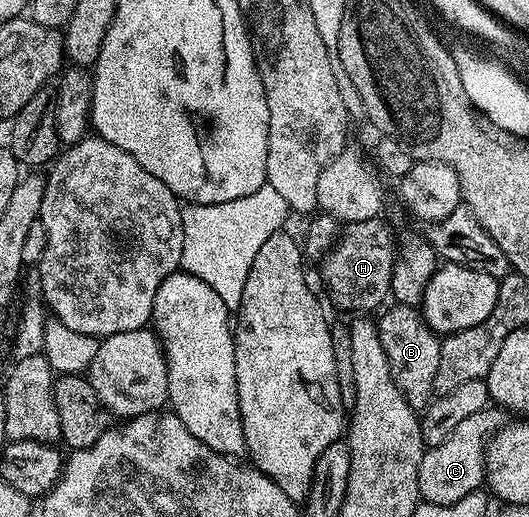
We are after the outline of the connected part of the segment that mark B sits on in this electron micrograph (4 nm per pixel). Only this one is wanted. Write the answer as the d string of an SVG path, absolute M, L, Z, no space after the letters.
M387 306L377 316L376 322L380 345L384 347L388 361L388 369L392 369L392 377L400 393L408 401L408 405L414 411L421 412L431 402L434 395L434 382L436 381L436 369L440 366L442 339L413 307Z

